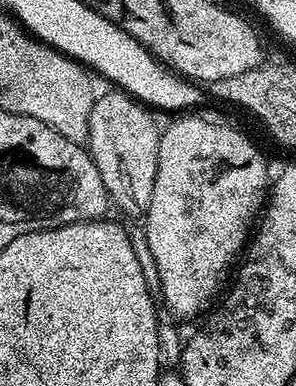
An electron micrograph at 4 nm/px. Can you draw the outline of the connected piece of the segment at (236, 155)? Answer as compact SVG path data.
M200 114L181 115L173 119L176 121L168 129L165 127L161 131L157 176L149 208L142 220L146 242L157 264L159 295L164 295L165 306L176 316L196 316L199 312L207 313L213 307L225 287L224 271L232 263L235 265L245 251L270 188L268 164L246 133L228 124L211 124L196 115Z

